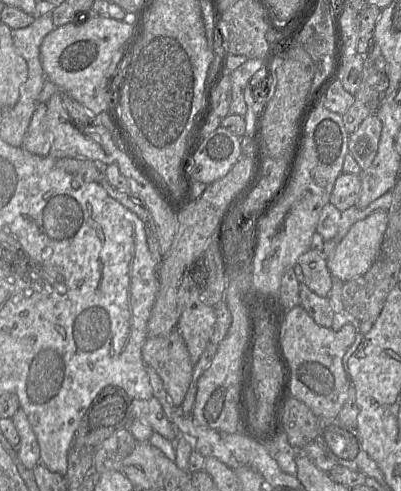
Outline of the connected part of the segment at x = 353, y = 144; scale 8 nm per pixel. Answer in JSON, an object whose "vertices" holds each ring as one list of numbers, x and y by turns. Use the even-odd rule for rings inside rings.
{"vertices":[[372,114,349,136,349,154,354,157,362,171,371,165,377,155,381,132,382,123,376,114]]}

